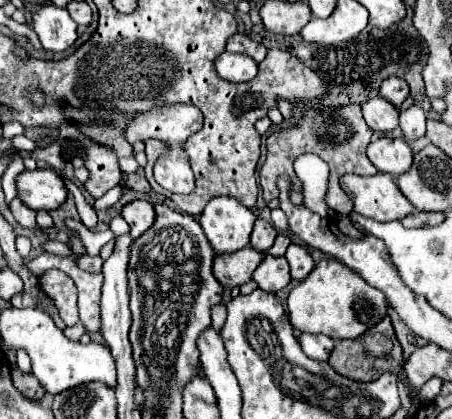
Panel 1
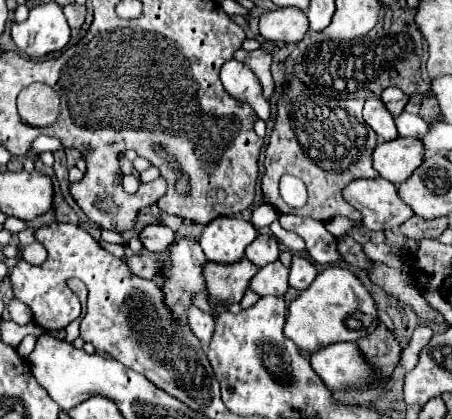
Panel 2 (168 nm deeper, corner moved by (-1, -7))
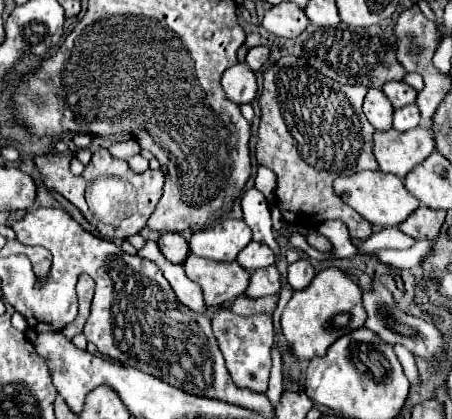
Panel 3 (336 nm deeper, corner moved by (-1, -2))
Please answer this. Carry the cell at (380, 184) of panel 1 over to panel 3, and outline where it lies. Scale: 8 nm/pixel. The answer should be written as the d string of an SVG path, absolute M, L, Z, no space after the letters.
M367 170L367 172L357 172L353 176L343 176L343 178L337 178L333 186L345 204L349 204L365 220L381 228L401 224L419 206L419 200L405 190L401 178L393 174L385 174L381 170L375 170L375 172Z

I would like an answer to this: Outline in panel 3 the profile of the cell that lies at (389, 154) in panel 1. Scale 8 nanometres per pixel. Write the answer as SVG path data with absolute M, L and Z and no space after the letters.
M417 126L415 130L407 132L375 132L373 138L373 152L379 162L379 168L399 178L405 178L405 174L417 164L421 164L435 148L435 140L429 126Z

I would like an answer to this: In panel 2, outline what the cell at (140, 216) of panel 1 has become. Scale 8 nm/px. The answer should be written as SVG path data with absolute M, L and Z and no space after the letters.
M149 225L141 233L141 243L151 253L165 253L175 241L175 233L167 225Z

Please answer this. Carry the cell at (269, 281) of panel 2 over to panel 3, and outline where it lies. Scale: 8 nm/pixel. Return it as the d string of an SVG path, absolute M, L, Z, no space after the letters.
M275 264L267 268L259 268L251 274L251 288L245 290L249 298L259 298L259 296L273 296L281 292L281 274Z

